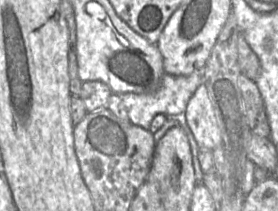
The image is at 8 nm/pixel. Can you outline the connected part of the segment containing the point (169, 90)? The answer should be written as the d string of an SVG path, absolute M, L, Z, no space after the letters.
M195 71L187 76L173 76L165 73L161 79L159 88L155 92L146 94L125 93L120 95L120 97L127 110L130 122L148 130L152 119L157 114L162 113L166 116L182 117L190 98L202 84L202 71Z

